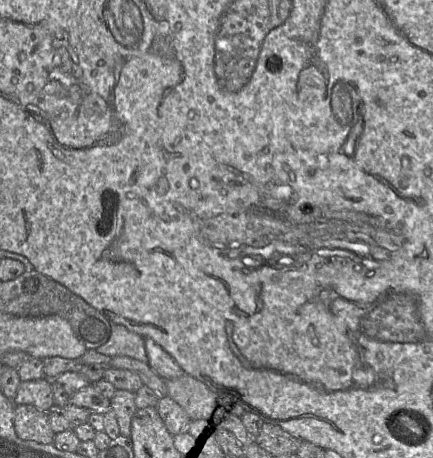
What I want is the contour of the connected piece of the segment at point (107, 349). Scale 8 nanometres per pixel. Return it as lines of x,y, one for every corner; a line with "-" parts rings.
111,323
109,339
96,351
107,355
127,356
143,362
147,362
147,353
144,346
144,338
120,324

